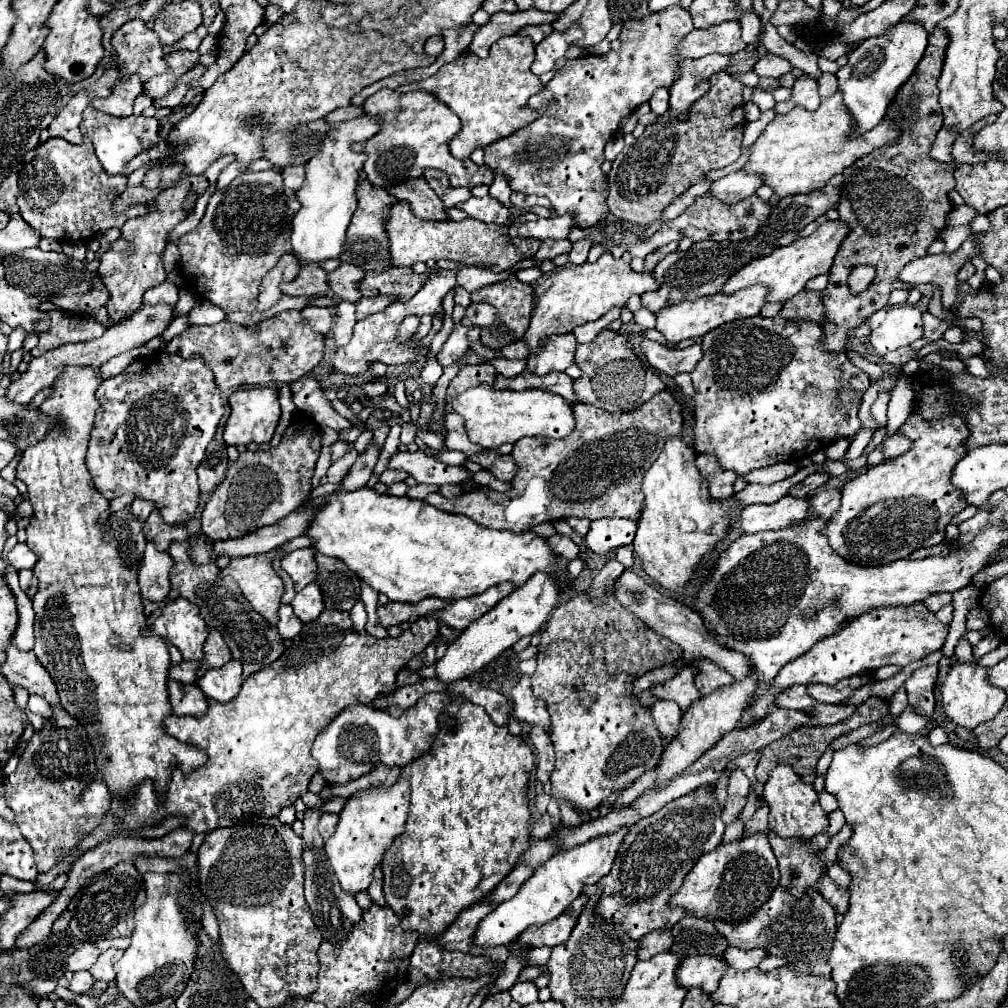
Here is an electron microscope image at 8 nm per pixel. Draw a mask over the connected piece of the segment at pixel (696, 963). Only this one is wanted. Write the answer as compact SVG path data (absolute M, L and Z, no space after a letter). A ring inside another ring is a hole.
M689 956L677 970L679 984L685 988L703 988L713 994L719 980L727 972L727 962L723 956Z

